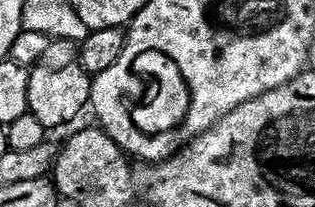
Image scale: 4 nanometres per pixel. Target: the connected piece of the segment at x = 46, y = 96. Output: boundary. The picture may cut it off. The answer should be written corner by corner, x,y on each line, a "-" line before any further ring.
50,41
47,52
29,70
27,84
28,113
45,128
61,126
69,122
81,109
89,106
89,84
91,75
81,67
77,59
78,47
72,41

